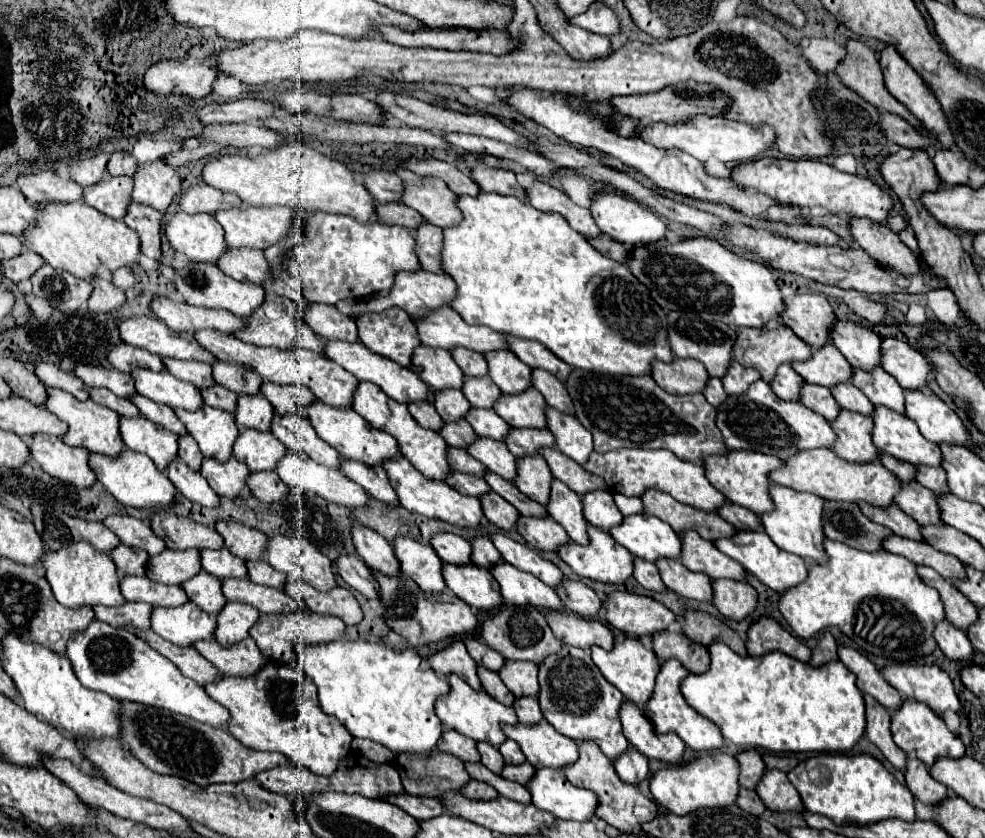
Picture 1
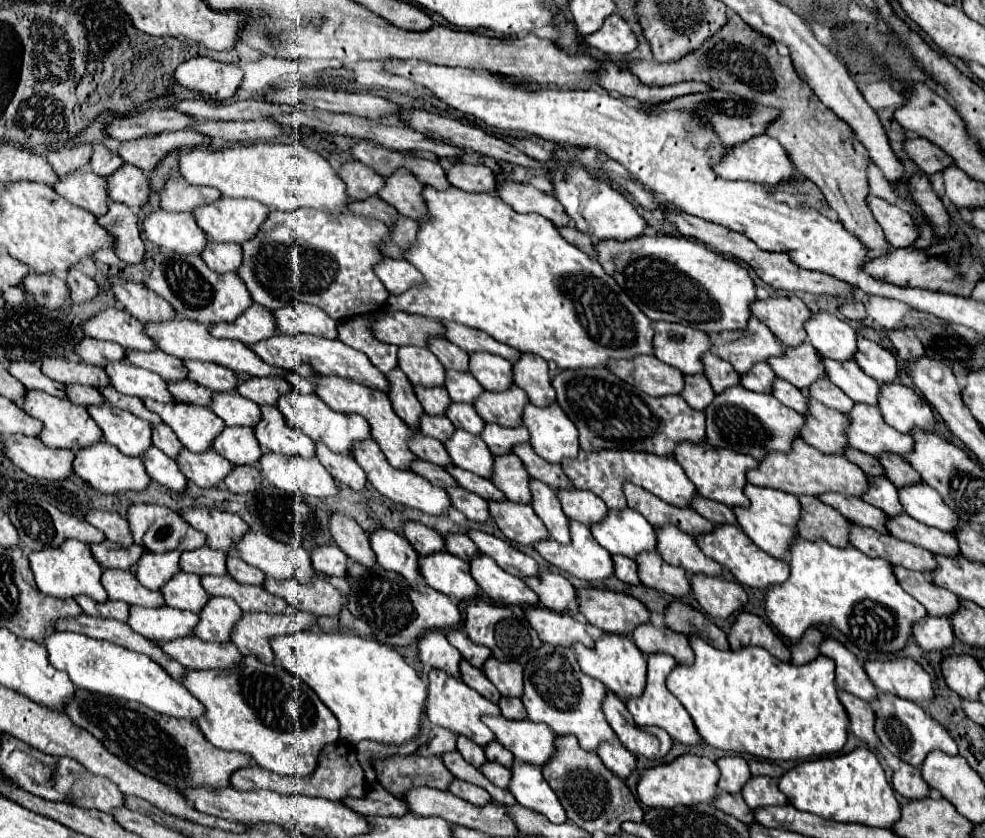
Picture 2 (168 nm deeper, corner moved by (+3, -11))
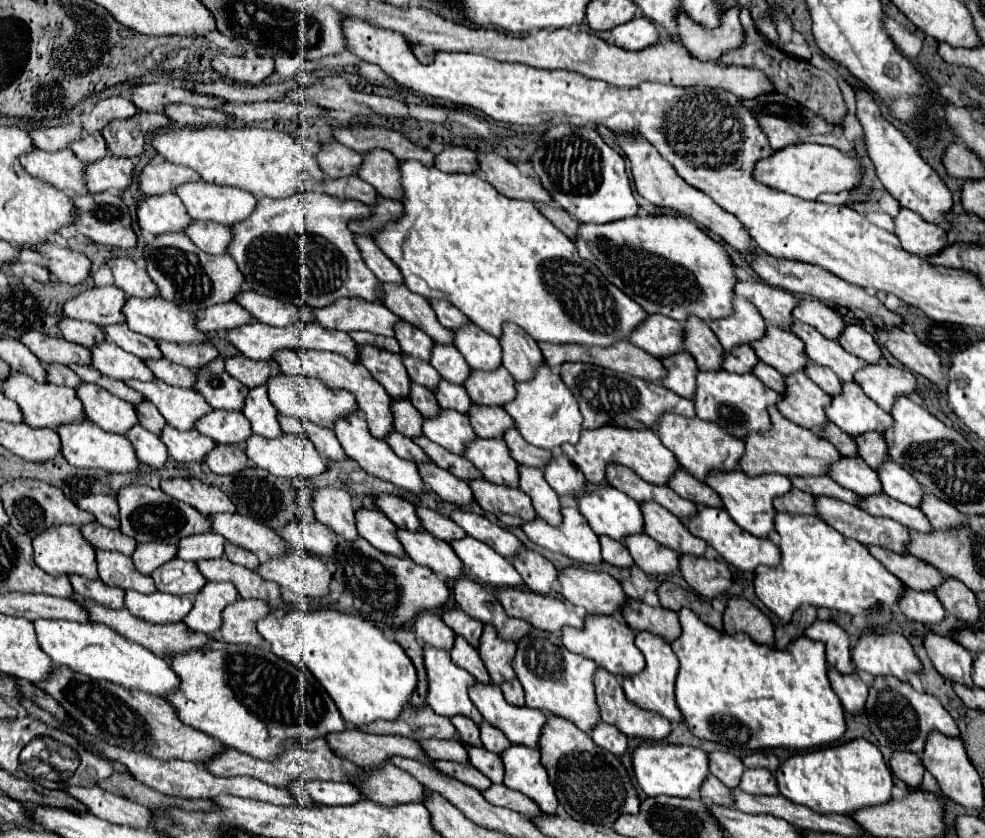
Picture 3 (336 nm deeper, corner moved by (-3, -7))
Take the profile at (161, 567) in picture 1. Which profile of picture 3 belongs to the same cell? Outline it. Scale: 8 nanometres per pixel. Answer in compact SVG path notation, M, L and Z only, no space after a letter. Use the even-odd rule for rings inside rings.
M139 543L135 553L131 555L135 567L143 575L151 575L157 567L171 561L177 555L177 545L161 545L161 543Z

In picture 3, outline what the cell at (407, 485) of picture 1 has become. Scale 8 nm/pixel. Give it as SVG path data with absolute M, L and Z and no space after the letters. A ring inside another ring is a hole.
M357 411L355 415L349 415L345 419L339 419L335 423L335 435L339 439L339 443L343 445L343 449L347 451L347 455L351 459L355 459L369 475L375 475L383 481L391 481L393 485L405 489L405 491L411 491L411 493L421 493L423 491L423 479L417 471L417 465L407 461L407 459L401 459L397 457L391 447L387 447L385 441L379 441L371 435L371 431L367 431L367 423L365 423L365 415L361 411Z

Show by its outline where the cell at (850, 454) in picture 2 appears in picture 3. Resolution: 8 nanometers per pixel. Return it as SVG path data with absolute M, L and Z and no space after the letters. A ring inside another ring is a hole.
M831 423L821 435L823 435L825 439L829 439L829 441L841 451L841 455L847 455L847 457L859 457L855 439L849 437L845 431L839 431L839 427L835 427L833 423Z

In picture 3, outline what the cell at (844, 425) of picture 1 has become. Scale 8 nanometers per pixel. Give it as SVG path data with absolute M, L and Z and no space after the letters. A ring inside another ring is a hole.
M803 371L785 377L785 385L787 385L787 391L783 395L783 401L777 405L781 415L787 417L789 421L793 421L793 423L797 423L797 425L801 425L805 429L811 429L813 433L819 435L829 425L829 419L825 415L825 407L831 405L831 395L827 395L821 387L817 387Z

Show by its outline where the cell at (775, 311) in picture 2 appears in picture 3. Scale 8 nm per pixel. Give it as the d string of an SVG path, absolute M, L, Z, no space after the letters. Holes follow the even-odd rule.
M737 281L735 285L735 295L741 295L743 299L747 299L749 303L753 303L765 321L773 323L779 329L789 329L793 319L791 319L791 311L795 307L797 297L791 295L789 291L771 287L767 283L759 283L759 281Z

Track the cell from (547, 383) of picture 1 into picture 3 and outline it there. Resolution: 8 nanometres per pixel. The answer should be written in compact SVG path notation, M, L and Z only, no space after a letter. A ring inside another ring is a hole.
M505 323L503 337L499 339L503 347L503 367L517 379L527 381L535 373L535 367L545 365L543 353L535 339L527 335L515 323Z

